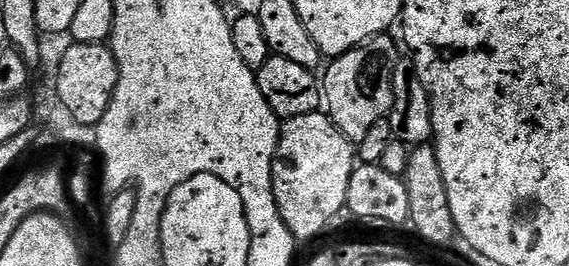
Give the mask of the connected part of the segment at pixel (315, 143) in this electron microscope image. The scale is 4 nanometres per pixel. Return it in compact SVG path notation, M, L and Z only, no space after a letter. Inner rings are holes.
M326 112L310 113L288 117L282 122L279 131L279 146L275 152L275 162L271 172L273 195L277 203L277 211L295 236L296 242L311 241L339 212L347 208L346 191L349 188L349 179L357 166L357 149L345 135L331 122Z

